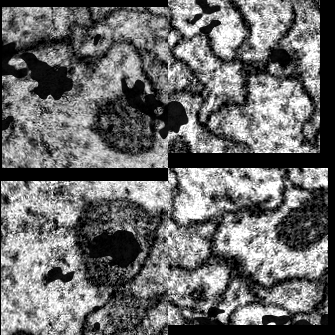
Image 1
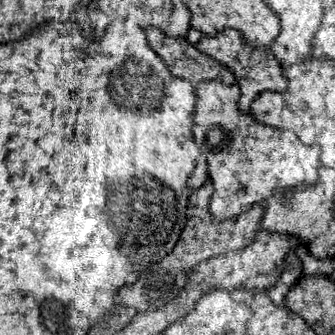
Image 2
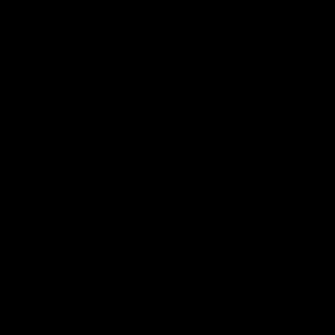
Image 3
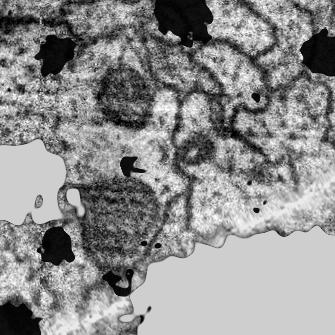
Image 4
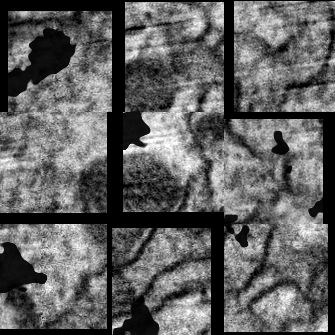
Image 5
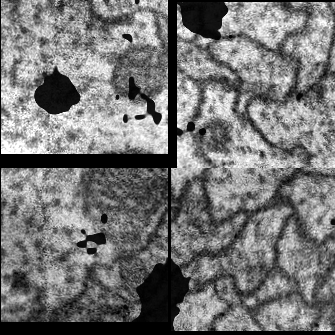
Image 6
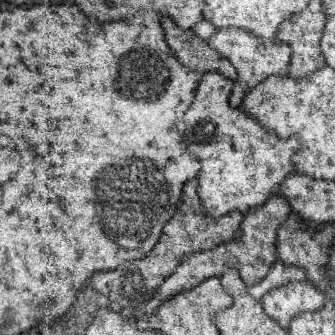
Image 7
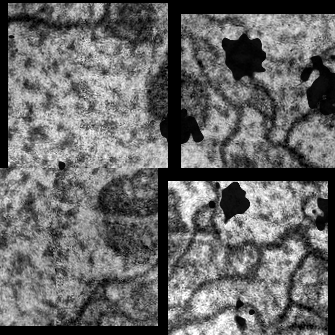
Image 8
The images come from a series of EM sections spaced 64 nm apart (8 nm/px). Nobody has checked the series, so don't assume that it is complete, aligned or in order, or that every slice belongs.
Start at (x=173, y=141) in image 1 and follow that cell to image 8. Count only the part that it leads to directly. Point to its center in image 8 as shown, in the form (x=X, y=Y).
(x=260, y=196)

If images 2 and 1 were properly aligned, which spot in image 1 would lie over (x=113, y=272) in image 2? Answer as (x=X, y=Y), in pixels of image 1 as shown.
(x=83, y=292)

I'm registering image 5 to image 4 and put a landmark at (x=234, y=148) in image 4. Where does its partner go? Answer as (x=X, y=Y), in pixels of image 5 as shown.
(x=228, y=152)

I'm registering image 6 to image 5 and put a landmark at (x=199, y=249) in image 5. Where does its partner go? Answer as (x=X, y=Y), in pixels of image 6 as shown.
(x=214, y=246)

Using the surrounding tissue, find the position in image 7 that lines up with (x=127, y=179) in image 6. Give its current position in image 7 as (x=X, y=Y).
(x=134, y=191)

